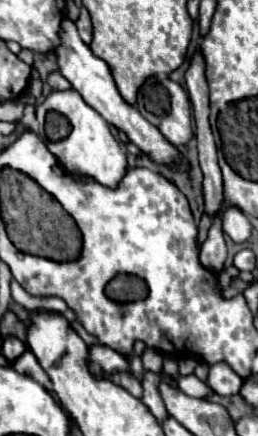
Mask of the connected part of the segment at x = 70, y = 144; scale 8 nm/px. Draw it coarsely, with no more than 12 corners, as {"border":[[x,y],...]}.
{"border":[[76,90],[40,108],[72,132],[46,140],[66,172],[116,188],[128,170],[108,122]]}

